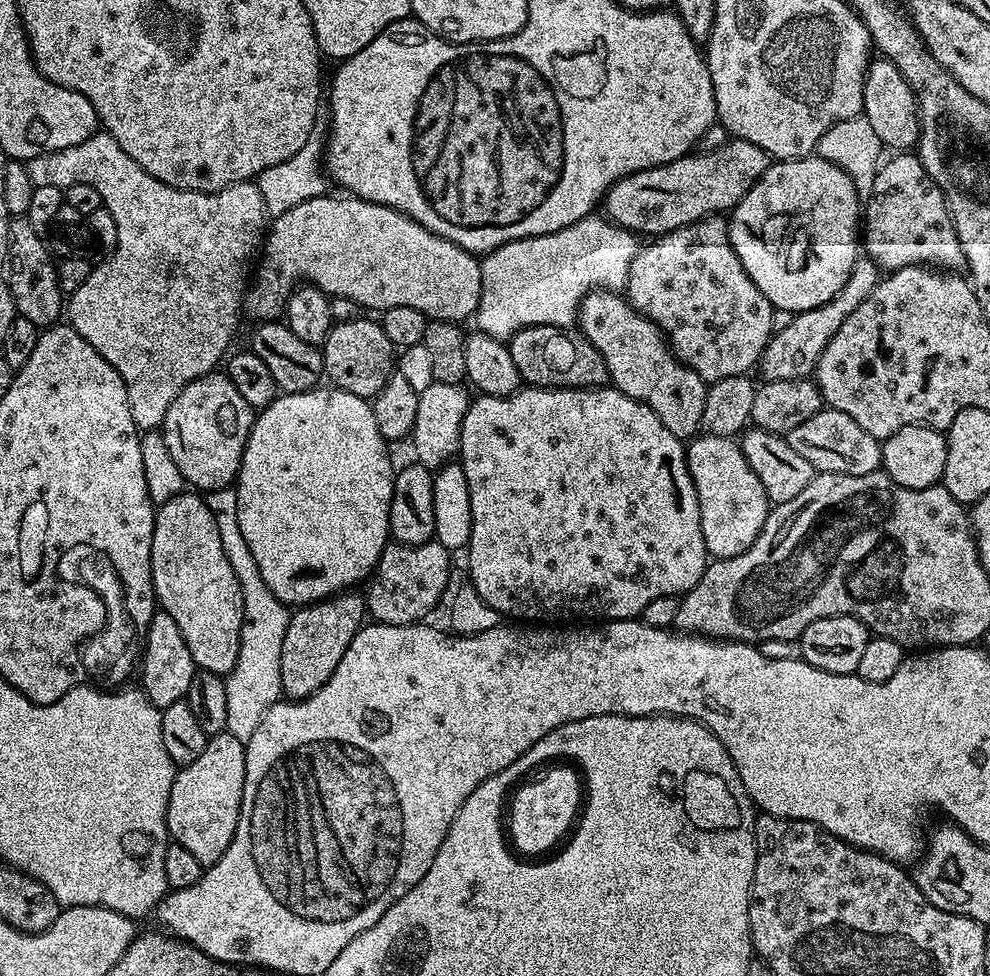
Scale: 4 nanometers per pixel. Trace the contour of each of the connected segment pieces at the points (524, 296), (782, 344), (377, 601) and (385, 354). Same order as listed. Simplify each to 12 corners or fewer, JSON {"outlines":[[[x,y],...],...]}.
{"outlines":[[[593,214],[480,260],[475,327],[571,329],[633,233]],[[857,259],[830,302],[795,313],[760,356],[764,380],[803,380],[816,371],[838,326],[881,279]],[[390,542],[367,615],[421,623],[449,591],[449,549]],[[375,319],[333,323],[324,375],[374,398],[398,352]]]}

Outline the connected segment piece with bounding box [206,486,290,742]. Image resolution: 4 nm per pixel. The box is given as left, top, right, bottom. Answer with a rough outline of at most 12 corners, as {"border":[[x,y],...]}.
{"border":[[235,487],[207,493],[244,603],[225,679],[227,732],[248,741],[282,696],[290,615],[238,526]]}

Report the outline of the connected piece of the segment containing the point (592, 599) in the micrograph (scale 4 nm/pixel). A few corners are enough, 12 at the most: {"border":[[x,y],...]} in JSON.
{"border":[[615,386],[477,395],[472,588],[631,620],[708,569],[685,441]]}

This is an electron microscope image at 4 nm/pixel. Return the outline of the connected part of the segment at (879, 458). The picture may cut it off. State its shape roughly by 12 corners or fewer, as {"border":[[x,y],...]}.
{"border":[[827,406],[787,432],[816,472],[881,471],[884,450]]}

